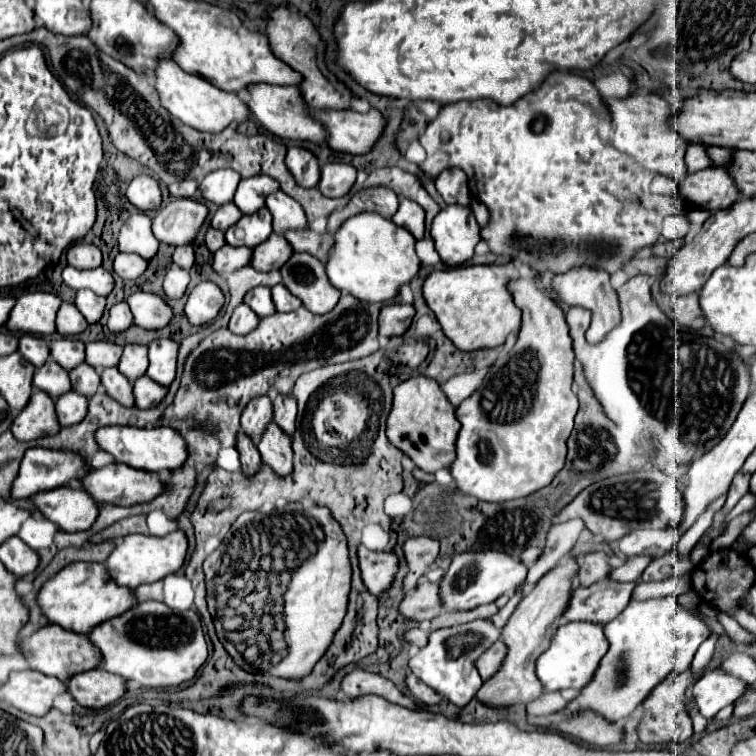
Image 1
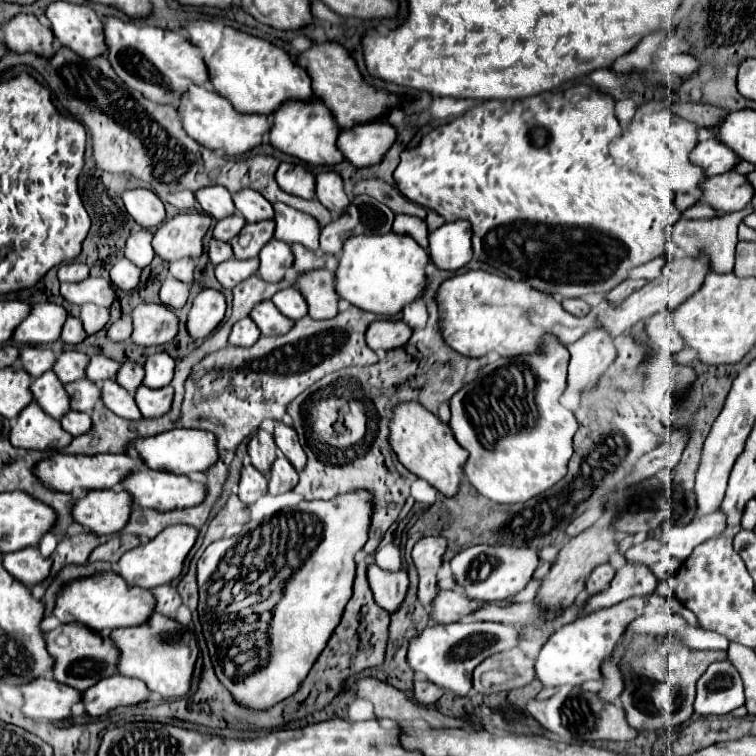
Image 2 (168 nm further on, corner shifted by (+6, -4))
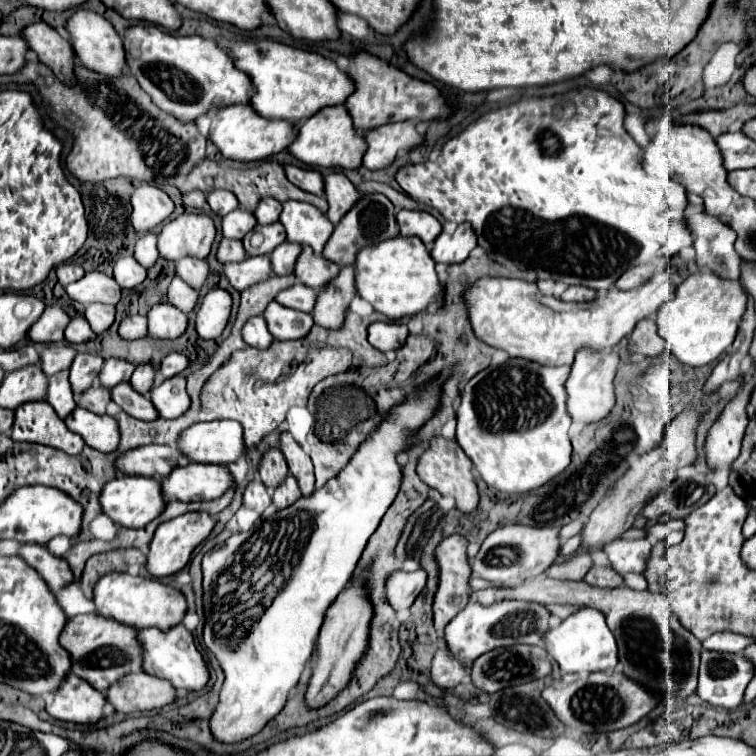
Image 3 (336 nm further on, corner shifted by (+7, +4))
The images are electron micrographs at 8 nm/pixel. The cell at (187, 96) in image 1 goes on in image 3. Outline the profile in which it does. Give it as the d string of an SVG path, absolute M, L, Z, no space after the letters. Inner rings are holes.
M228 105L228 107L218 107L218 109L208 109L206 115L212 121L208 139L228 159L238 159L238 161L264 159L268 155L284 151L290 137L294 135L294 125L290 125L284 119L266 119L254 113L250 105Z

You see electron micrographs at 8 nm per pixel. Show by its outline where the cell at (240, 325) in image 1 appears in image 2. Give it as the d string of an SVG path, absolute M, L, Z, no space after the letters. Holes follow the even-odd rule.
M245 317L233 325L233 331L229 335L229 343L237 345L237 347L251 347L251 345L255 345L255 341L259 337L261 337L261 331L253 323L253 319Z

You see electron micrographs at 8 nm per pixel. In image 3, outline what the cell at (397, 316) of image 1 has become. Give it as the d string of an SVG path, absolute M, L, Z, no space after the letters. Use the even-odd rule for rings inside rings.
M376 321L368 327L368 341L382 353L390 349L400 349L406 337L408 337L408 327L396 321L388 321L388 323Z

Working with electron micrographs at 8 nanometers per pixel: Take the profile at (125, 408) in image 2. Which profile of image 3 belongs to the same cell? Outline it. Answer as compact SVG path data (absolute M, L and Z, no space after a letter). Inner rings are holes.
M118 383L116 387L110 389L110 395L112 395L112 401L116 405L120 405L128 415L132 415L136 419L144 419L144 421L158 419L158 413L150 405L148 397L144 397L138 391L134 391L128 383Z

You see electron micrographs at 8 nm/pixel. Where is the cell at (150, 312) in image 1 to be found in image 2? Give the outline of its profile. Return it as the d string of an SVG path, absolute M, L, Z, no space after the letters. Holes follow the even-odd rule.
M137 305L131 313L133 317L133 335L131 339L137 345L151 347L151 345L165 345L179 333L179 319L177 315L165 305Z

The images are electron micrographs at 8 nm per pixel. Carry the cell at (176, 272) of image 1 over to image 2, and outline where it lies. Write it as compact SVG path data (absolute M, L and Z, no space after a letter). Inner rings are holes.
M167 277L161 285L161 303L171 309L181 309L187 303L189 297L189 285L181 283L173 277Z

